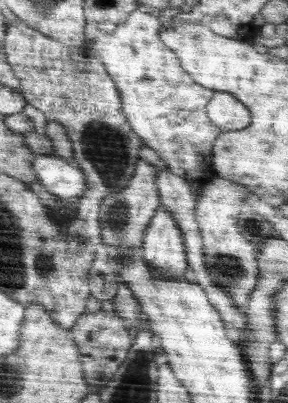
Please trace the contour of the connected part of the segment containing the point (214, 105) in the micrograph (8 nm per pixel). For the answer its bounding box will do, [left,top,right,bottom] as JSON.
[208,91,250,131]

